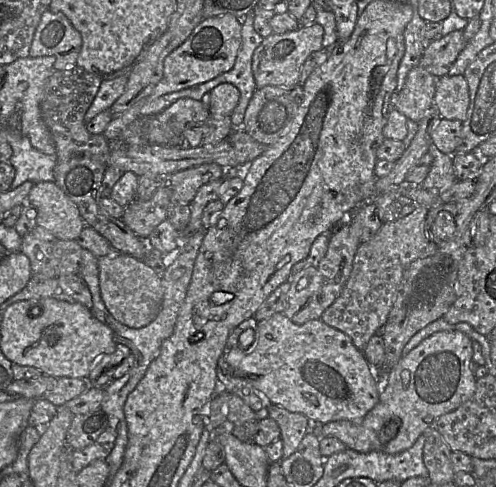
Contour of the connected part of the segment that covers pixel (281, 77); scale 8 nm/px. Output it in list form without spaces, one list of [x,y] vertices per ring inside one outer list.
[[[314,23],[311,26],[302,27],[296,31],[285,34],[272,33],[263,38],[261,44],[255,49],[252,57],[252,72],[257,88],[265,86],[292,87],[299,84],[301,68],[307,58],[323,48],[324,29]]]

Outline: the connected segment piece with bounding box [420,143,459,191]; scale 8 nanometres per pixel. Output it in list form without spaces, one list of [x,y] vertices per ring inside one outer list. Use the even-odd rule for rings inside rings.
[[[432,143],[428,153],[432,156],[432,163],[420,187],[429,191],[446,191],[459,181],[455,175],[452,155],[441,152]]]

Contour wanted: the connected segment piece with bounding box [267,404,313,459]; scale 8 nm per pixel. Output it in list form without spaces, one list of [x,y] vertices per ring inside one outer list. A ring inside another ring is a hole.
[[[270,404],[267,408],[270,418],[275,420],[281,430],[283,442],[283,459],[293,454],[304,436],[311,431],[312,422],[303,414],[290,412],[287,409]]]

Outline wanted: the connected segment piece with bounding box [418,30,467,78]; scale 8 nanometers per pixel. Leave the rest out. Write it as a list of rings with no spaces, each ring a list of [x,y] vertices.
[[[462,30],[436,38],[427,44],[418,66],[437,78],[448,75],[450,67],[466,44]]]

